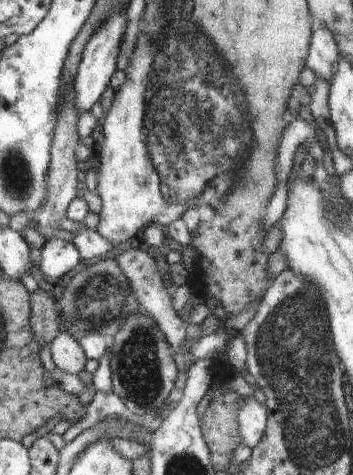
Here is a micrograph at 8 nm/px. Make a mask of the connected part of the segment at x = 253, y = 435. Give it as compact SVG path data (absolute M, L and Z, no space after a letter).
M253 395L241 397L237 408L237 424L241 442L255 448L264 435L269 415L266 406L259 404Z

